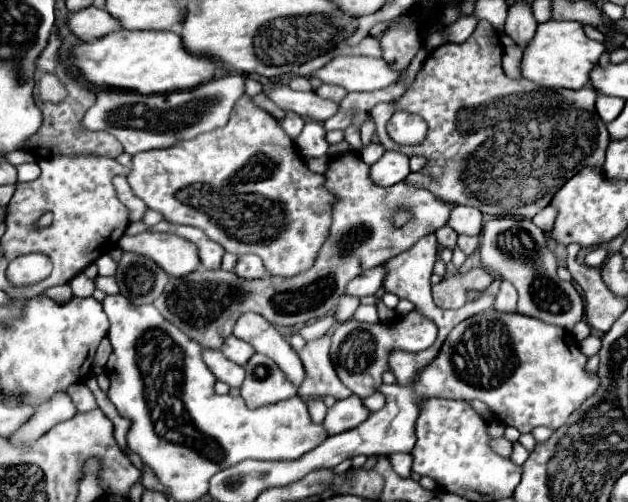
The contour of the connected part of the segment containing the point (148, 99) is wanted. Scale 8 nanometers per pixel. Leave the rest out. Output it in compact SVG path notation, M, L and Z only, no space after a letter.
M226 74L220 78L212 78L210 82L204 82L192 90L178 90L178 92L168 92L168 94L144 96L138 92L130 92L130 90L106 90L106 92L98 92L96 104L86 112L82 124L88 130L104 130L104 132L114 134L122 142L124 152L130 156L136 156L138 152L170 148L182 140L190 140L208 130L226 126L226 122L232 114L232 108L240 96L244 96L244 76L242 74Z

